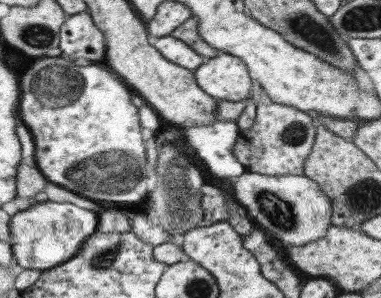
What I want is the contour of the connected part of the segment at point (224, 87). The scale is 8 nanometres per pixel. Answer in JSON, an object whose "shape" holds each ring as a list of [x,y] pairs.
{"shape":[[[220,52],[194,72],[199,86],[217,100],[235,102],[252,95],[252,77],[239,57]]]}

